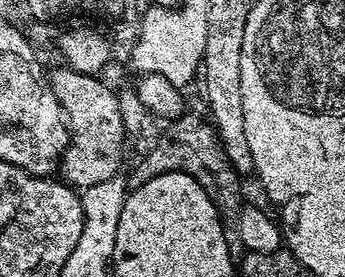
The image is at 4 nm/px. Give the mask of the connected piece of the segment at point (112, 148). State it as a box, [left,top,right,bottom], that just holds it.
[48,64,124,188]

